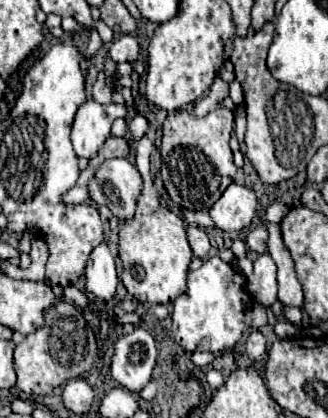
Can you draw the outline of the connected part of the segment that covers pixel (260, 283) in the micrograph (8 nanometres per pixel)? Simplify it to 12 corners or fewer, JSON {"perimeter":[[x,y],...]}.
{"perimeter":[[259,256],[247,290],[255,302],[271,306],[277,300],[275,262]]}

